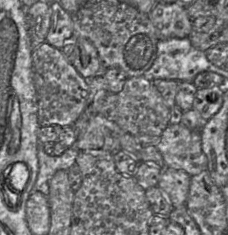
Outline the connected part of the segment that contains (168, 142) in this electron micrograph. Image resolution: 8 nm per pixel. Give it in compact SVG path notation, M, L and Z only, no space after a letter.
M181 123L169 124L155 145L161 153L166 168L183 170L190 176L207 170L207 157L202 151L200 130L192 130Z

